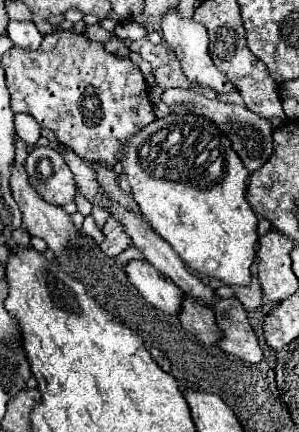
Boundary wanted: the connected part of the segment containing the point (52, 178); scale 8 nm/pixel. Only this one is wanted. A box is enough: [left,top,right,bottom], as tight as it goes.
[24,147,74,207]

